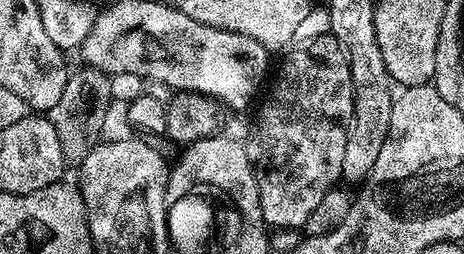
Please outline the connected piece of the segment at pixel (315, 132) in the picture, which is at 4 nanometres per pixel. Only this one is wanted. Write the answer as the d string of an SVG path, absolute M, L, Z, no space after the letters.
M331 34L312 40L308 44L297 47L297 52L289 51L284 61L280 64L280 69L271 77L270 83L267 85L266 91L263 93L262 99L259 101L260 109L256 112L256 121L252 124L252 129L248 132L248 140L246 139L246 147L248 149L248 157L252 163L252 169L256 175L258 182L258 198L262 202L262 214L264 215L265 225L271 226L276 230L300 230L303 229L306 218L310 218L310 214L322 203L322 198L326 198L326 194L330 189L337 187L342 180L342 158L346 155L346 138L348 137L348 127L352 121L354 114L354 82L350 72L350 62L347 54L342 50L342 46L334 39Z

